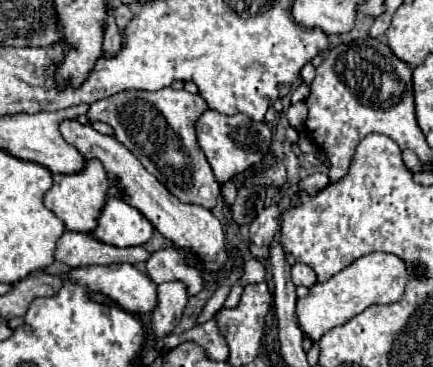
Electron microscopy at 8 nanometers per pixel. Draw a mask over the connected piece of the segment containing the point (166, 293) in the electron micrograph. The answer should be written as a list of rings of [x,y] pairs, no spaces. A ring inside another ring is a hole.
[[[169,281],[157,287],[159,305],[153,311],[153,331],[157,337],[169,335],[183,317],[183,309],[189,301],[187,285],[183,281]]]

